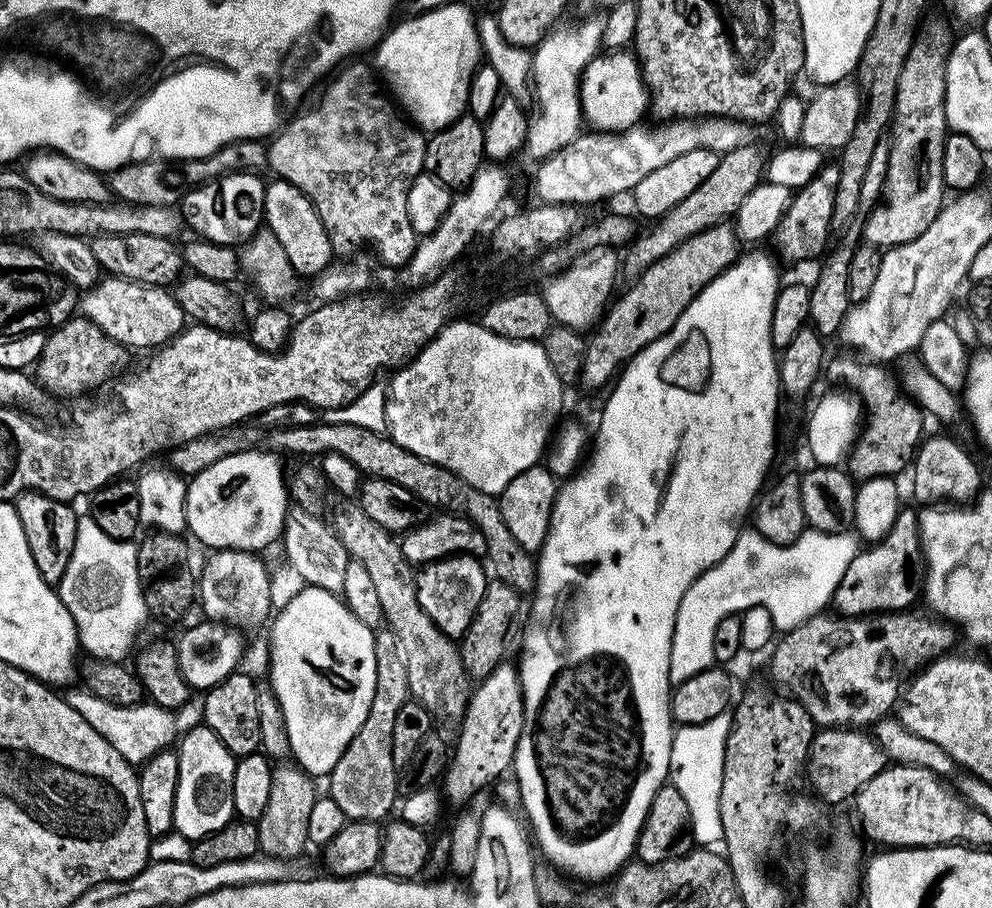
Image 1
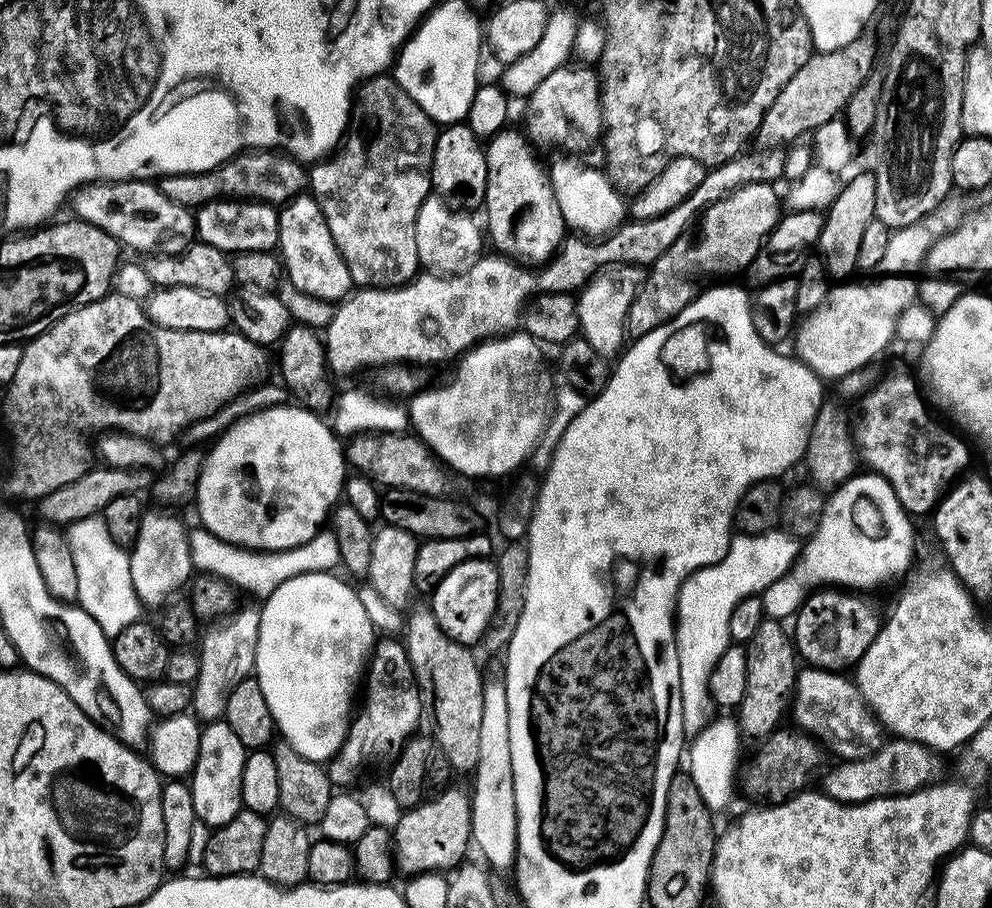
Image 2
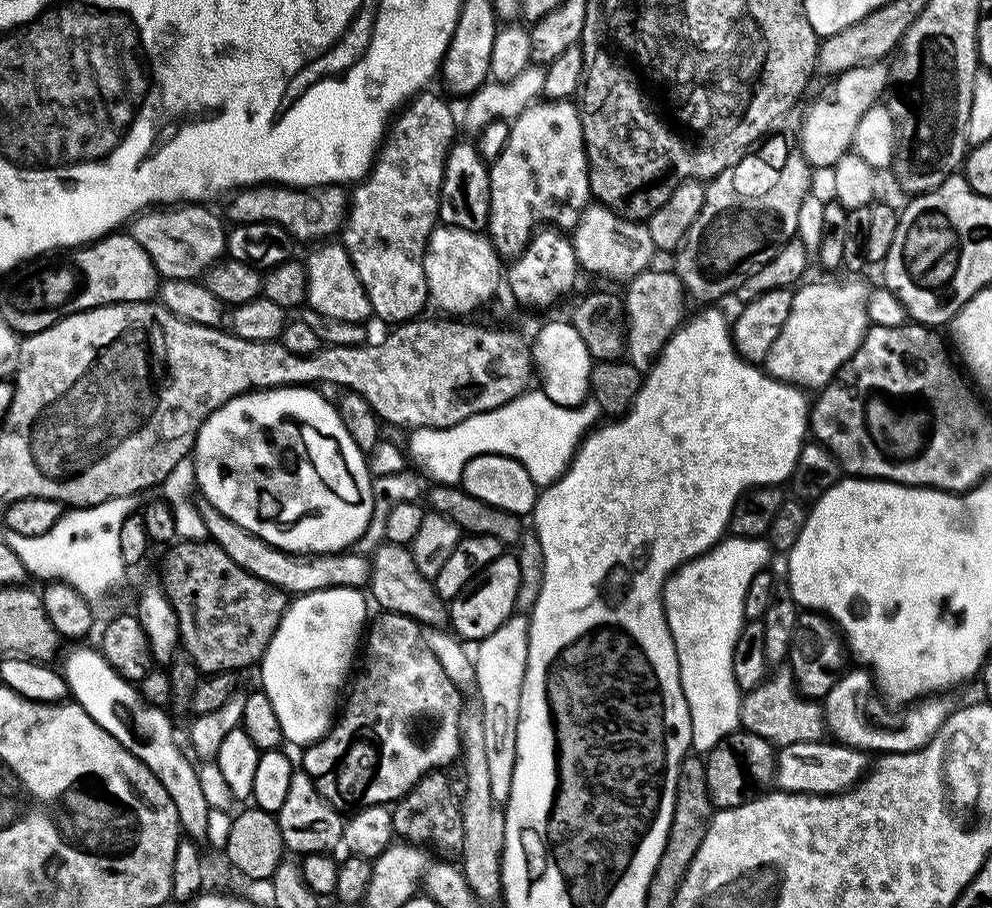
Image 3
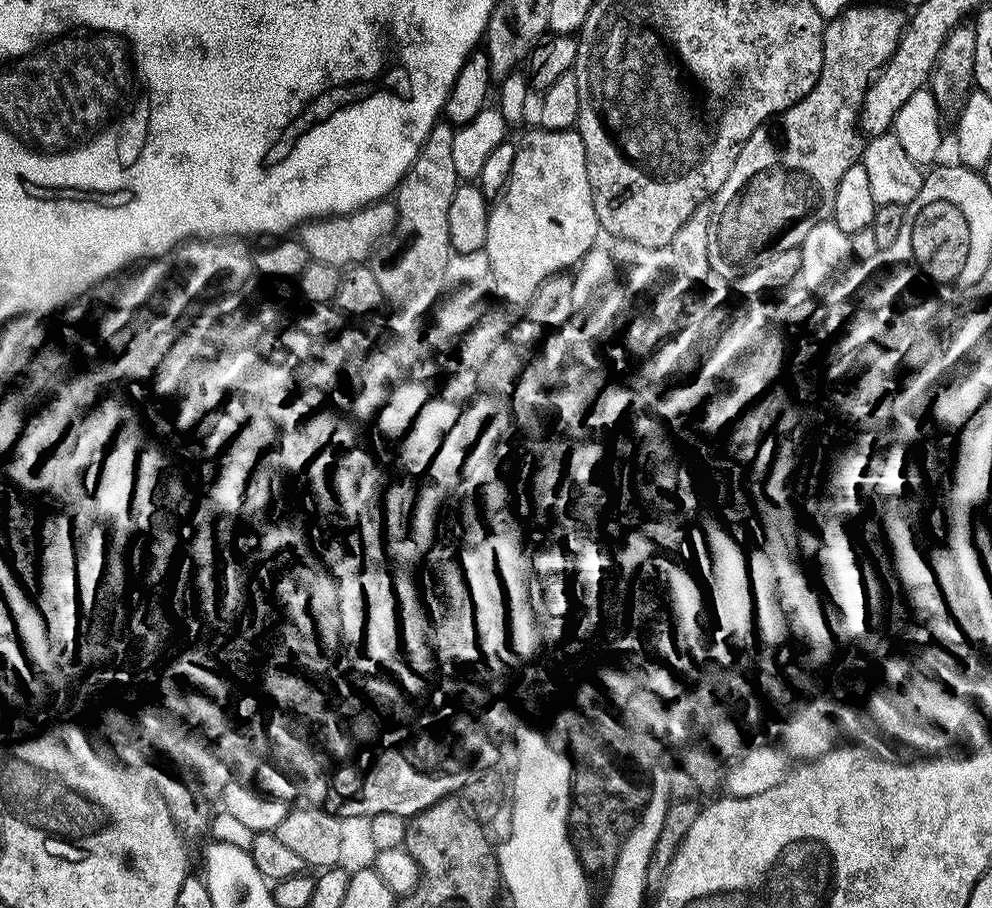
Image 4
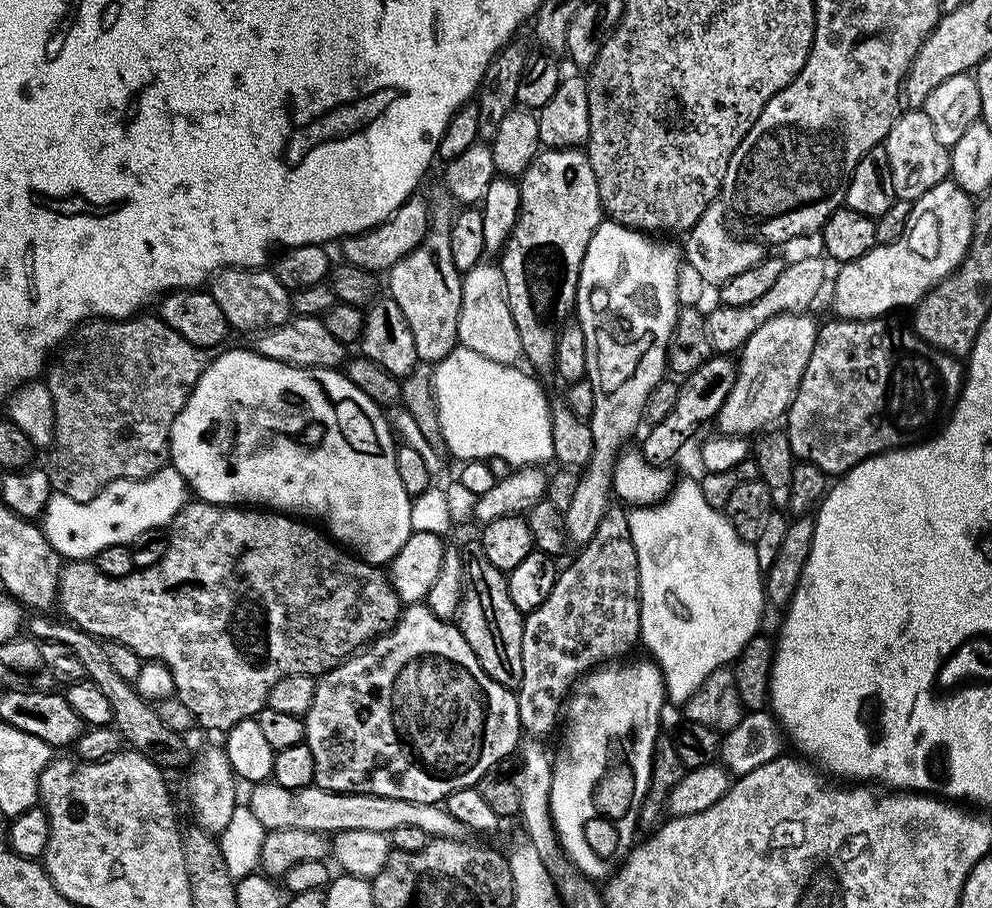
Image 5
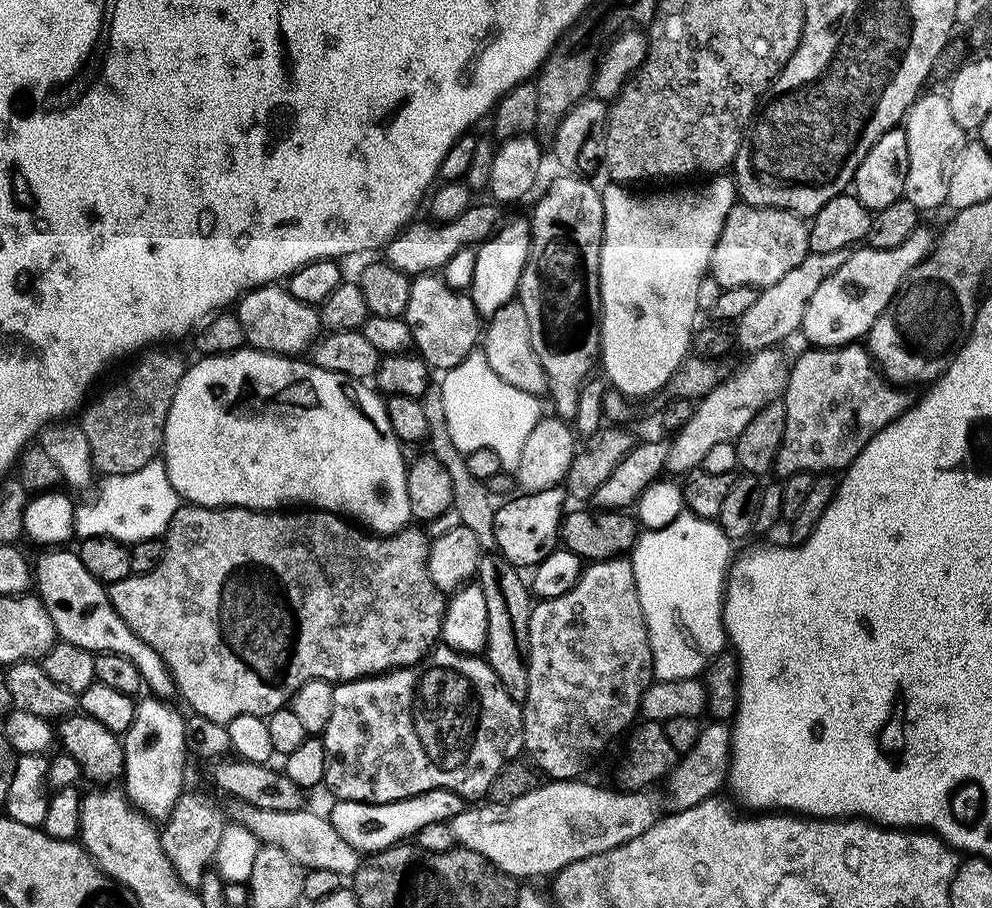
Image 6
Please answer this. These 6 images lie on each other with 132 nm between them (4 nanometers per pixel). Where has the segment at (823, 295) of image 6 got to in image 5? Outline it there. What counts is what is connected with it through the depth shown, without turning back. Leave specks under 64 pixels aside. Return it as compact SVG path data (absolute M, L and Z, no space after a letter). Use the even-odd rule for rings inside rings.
M951 178L944 179L928 193L922 194L912 201L910 218L906 222L906 232L900 240L893 244L877 244L857 260L839 265L840 273L836 276L836 285L832 288L832 304L836 307L835 315L845 320L871 320L884 318L895 308L903 304L915 306L935 284L941 284L947 276L956 271L956 267L968 255L968 247L972 241L972 231L976 225L976 209L973 197L958 187Z

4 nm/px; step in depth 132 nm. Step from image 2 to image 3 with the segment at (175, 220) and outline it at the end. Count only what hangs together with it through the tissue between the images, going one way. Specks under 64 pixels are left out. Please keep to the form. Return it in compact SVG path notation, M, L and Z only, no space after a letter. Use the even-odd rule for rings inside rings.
M200 202L145 210L131 221L130 235L150 254L150 262L164 280L195 281L228 251L228 233L221 213L211 212Z

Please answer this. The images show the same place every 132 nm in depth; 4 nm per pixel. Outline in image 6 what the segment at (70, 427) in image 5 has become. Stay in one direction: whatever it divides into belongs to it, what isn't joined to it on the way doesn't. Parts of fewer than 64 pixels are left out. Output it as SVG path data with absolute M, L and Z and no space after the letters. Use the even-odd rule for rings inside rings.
M148 350L135 357L136 365L121 378L117 384L97 391L83 405L84 417L78 420L78 427L86 434L86 442L90 444L92 462L97 473L105 477L130 474L142 469L151 460L161 455L164 446L164 427L170 406L174 402L176 388L184 376L186 361L176 352L160 352L164 350Z

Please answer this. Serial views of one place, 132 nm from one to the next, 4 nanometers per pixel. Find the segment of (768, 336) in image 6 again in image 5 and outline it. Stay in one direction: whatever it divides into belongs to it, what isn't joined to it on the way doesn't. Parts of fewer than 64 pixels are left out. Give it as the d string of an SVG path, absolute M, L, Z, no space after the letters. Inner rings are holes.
M804 256L801 260L785 263L782 275L778 282L757 298L750 302L750 306L716 306L712 313L707 313L704 329L707 332L709 344L713 353L736 354L744 343L760 326L765 325L768 319L778 318L788 313L807 313L811 304L815 302L816 295L824 288L824 264L816 256Z

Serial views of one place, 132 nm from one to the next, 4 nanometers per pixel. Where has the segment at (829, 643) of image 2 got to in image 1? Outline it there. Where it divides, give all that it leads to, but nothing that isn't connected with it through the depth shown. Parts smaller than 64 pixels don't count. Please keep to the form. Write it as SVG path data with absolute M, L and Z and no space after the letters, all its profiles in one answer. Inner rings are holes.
M897 511L891 530L881 540L857 552L854 562L846 566L846 574L842 574L842 582L838 582L836 593L832 595L831 607L842 616L862 617L911 609L916 596L918 600L922 592L924 563L917 513Z

